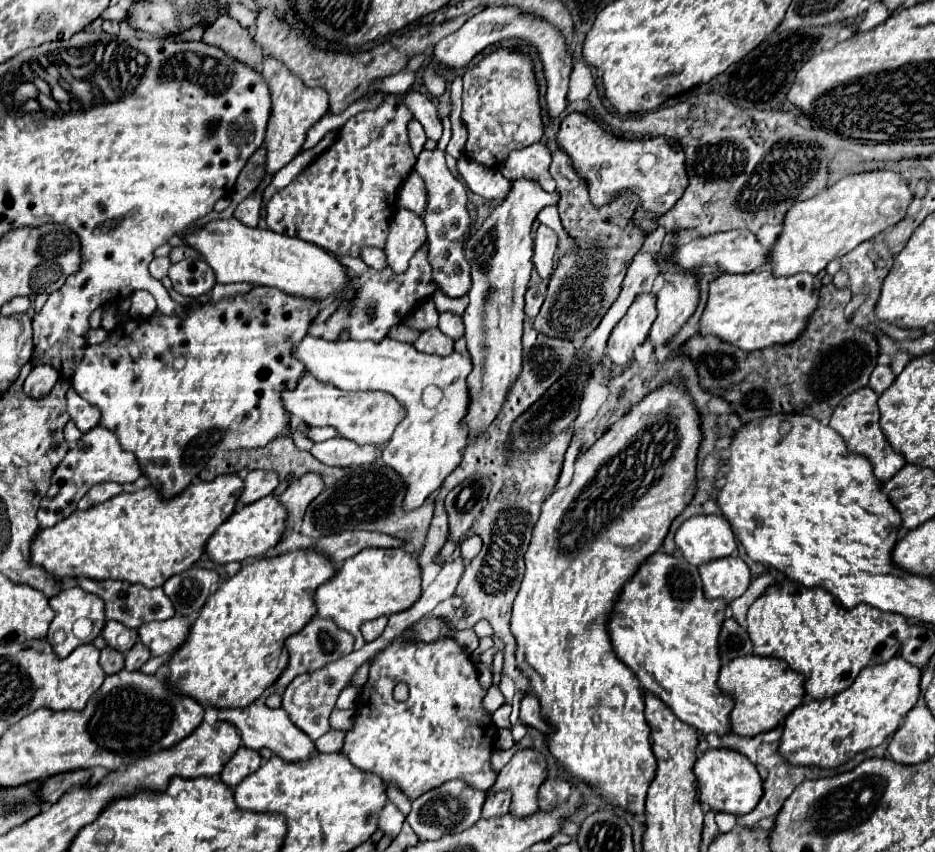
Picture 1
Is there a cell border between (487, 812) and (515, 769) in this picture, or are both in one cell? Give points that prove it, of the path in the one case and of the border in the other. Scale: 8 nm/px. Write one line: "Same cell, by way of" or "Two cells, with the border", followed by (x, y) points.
Two cells, with the border (487, 796), (496, 795), (498, 792), (509, 792), (509, 795), (511, 795), (509, 813)

